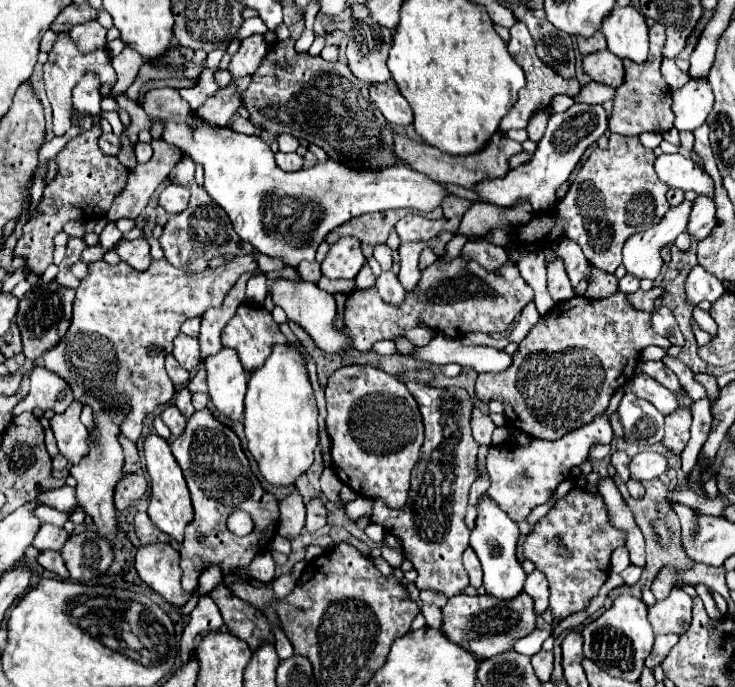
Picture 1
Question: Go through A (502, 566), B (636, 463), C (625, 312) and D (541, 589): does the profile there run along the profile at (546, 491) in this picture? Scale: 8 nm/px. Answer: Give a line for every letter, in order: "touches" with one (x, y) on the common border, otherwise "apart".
A: touches (501, 508)
B: apart
C: touches (568, 431)
D: apart

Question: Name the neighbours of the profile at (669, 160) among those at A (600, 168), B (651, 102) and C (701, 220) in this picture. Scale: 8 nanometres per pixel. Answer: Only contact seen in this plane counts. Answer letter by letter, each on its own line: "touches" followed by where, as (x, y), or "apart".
A: touches (658, 175)
B: apart
C: touches (708, 196)

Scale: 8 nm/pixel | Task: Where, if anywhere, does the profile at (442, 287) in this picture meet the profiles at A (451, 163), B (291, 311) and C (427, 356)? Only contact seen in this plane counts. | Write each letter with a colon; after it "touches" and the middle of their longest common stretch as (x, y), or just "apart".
A: apart
B: touches (350, 337)
C: touches (448, 336)

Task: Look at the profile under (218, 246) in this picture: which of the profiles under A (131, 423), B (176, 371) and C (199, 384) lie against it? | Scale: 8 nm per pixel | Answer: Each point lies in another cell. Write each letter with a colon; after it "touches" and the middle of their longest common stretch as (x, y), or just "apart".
A: touches (183, 269)
B: apart
C: apart

